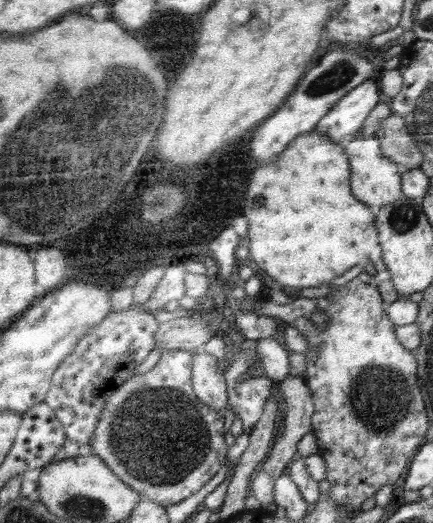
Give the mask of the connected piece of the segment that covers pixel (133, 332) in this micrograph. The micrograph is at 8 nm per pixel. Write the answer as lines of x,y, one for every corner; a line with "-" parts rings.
139,305
127,312
113,312
79,342
74,354
67,358
54,376
53,388
46,398
62,420
69,439
93,447
95,431
107,406
107,399
125,381
135,376
134,370
143,364
157,348
161,324
153,312

